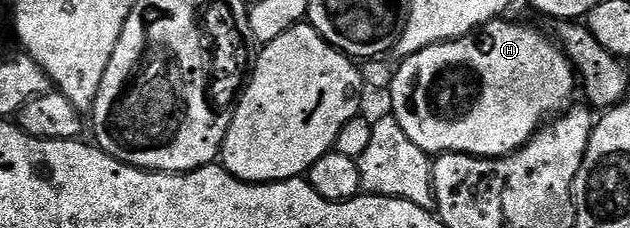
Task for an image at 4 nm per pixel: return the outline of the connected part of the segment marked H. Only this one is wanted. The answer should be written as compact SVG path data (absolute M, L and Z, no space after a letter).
M509 19L488 21L487 24L481 26L478 32L468 33L465 37L454 41L444 41L441 45L432 45L400 62L401 69L399 65L399 68L394 72L393 82L390 83L387 90L387 97L393 104L391 115L397 120L399 127L403 127L403 131L407 131L407 139L411 139L411 143L415 143L415 147L419 147L430 155L466 153L472 157L508 157L509 154L522 149L546 122L570 108L571 102L569 100L573 97L573 88L576 85L578 88L579 78L573 64L565 56L564 48L552 36L549 36L550 38L544 37L539 30L532 29L529 25L516 25L513 21L505 20Z

